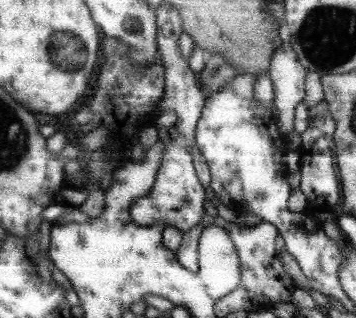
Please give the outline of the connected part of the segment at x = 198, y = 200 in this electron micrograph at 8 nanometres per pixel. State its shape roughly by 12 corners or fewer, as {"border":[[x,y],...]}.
{"border":[[158,136],[162,162],[132,220],[181,233],[206,212],[190,153]]}

